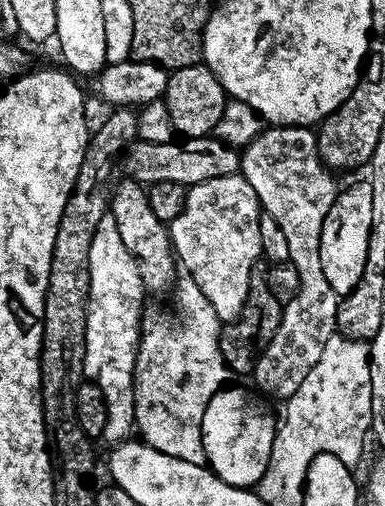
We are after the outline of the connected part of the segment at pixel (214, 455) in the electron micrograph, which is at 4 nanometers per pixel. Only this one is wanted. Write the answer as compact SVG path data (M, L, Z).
M238 385L231 389L219 387L204 411L202 450L206 452L205 464L222 481L225 477L254 477L261 481L274 450L276 417L274 421L269 407L262 405L261 396L251 393Z

